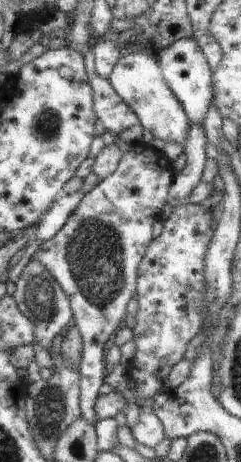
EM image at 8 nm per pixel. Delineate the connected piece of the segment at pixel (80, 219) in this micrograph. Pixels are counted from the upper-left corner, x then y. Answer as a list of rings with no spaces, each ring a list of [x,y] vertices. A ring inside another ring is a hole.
[[[129,141],[117,171],[101,181],[83,198],[75,213],[71,215],[65,227],[50,240],[41,245],[33,255],[44,268],[61,284],[68,294],[74,311],[74,323],[79,326],[83,336],[83,357],[80,365],[82,373],[82,416],[97,423],[96,399],[100,396],[101,385],[105,381],[107,370],[105,357],[113,335],[123,327],[127,317],[127,307],[138,293],[140,265],[148,255],[149,245],[153,241],[153,225],[160,220],[163,205],[168,202],[170,189],[175,180],[175,165],[162,151],[147,143]]]

